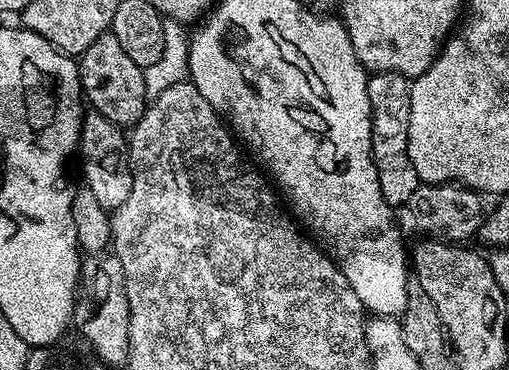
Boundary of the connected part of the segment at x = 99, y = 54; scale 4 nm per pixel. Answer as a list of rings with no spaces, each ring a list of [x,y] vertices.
[[[109,30],[101,33],[97,42],[93,42],[93,46],[89,46],[89,50],[78,57],[77,63],[79,85],[83,88],[86,103],[124,130],[138,124],[149,103],[144,69],[139,68],[137,62],[129,58],[129,54],[125,54],[125,49],[121,47],[121,42],[117,42],[115,35]]]

